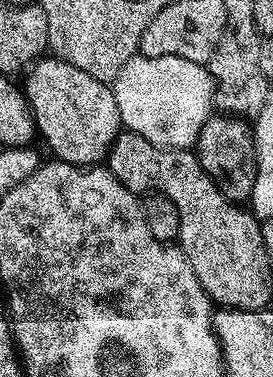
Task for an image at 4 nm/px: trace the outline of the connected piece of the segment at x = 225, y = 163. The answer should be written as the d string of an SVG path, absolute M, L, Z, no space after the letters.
M220 112L214 113L203 124L197 137L195 153L201 167L213 177L219 192L229 202L245 204L249 202L251 192L255 188L257 175L257 149L253 143L254 131L249 130L244 121L234 120Z

